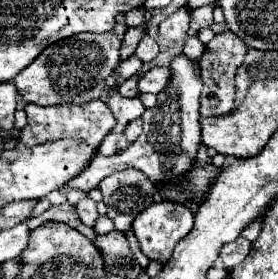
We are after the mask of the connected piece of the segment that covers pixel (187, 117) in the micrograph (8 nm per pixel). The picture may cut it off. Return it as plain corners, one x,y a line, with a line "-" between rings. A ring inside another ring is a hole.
180,55
172,61
170,71
172,71
170,85
162,93
158,93
156,107
146,109
146,113
142,115
144,133
136,139
136,143
132,143
120,155
94,157
94,161
90,161
90,169
86,169
86,173
74,177
74,181
70,185
64,185
64,191
68,191
68,189
90,191
90,189
98,187
98,183
104,177
108,177
110,173
114,173
118,169
128,169
128,167
140,169
156,185
172,183
176,179
186,177
186,173
194,165
194,159
196,159
196,153
200,147
200,125
198,125
200,101
198,99
200,99
200,91
202,91
202,79
200,79
200,67
190,63
190,59
186,59
184,55

